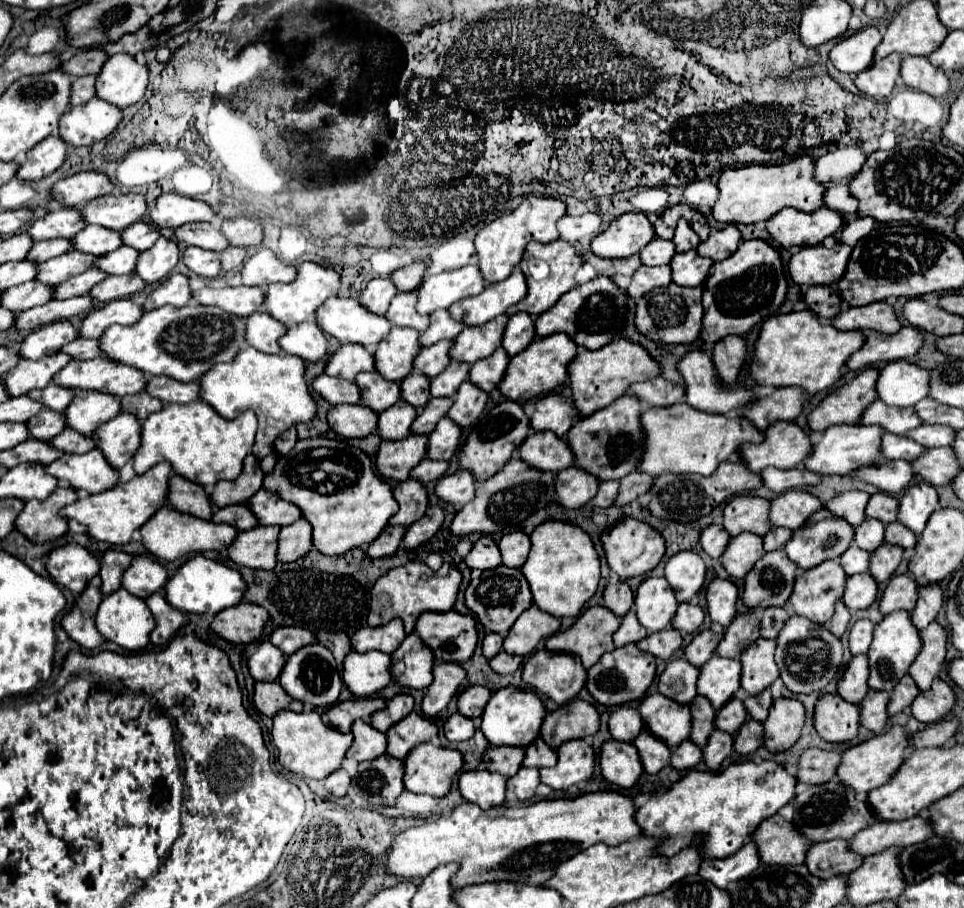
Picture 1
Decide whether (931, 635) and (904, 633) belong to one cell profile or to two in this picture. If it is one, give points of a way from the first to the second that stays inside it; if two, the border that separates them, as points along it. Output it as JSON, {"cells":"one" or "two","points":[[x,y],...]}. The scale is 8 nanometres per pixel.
{"cells":"two","points":[[908,673],[908,670],[910,669],[912,662],[914,662],[916,656],[918,656],[921,650],[921,638],[918,634],[918,629]]}

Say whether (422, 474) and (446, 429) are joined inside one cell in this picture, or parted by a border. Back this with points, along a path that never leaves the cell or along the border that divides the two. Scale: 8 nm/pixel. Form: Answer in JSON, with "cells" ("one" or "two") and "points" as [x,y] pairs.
{"cells":"two","points":[[427,457],[439,461],[448,461]]}

